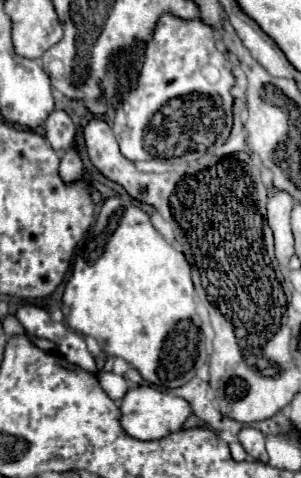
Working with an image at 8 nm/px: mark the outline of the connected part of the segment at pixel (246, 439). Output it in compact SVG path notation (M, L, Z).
M246 426L246 428L242 428L242 430L238 432L238 440L240 440L240 444L244 446L244 450L246 450L254 460L268 462L268 454L266 454L266 448L264 448L266 438L264 438L264 434L262 434L260 430Z

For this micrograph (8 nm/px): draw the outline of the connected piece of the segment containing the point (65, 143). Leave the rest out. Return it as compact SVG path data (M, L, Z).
M54 110L46 120L46 140L56 152L66 152L74 144L76 126L64 110Z

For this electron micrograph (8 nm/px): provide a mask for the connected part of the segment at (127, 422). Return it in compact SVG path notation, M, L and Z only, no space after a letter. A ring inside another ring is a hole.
M136 386L128 390L128 394L122 398L120 410L122 410L122 428L126 430L126 434L138 440L160 440L170 432L180 430L192 412L190 404L184 398L170 396L152 386Z

